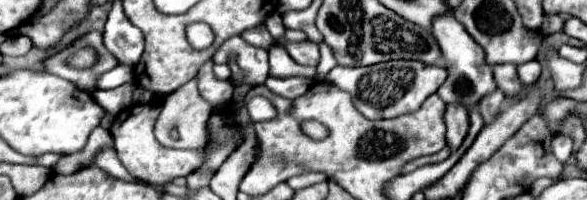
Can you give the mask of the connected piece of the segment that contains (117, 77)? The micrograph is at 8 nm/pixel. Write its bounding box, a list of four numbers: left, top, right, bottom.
[98,64,134,90]

